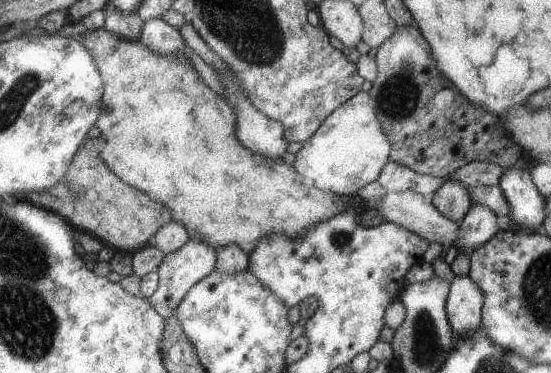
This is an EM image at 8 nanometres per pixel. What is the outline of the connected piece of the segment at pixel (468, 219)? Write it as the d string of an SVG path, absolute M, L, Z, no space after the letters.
M480 203L472 204L472 209L462 220L460 231L456 235L456 243L454 243L457 253L462 255L471 255L501 230L494 211L490 211Z

